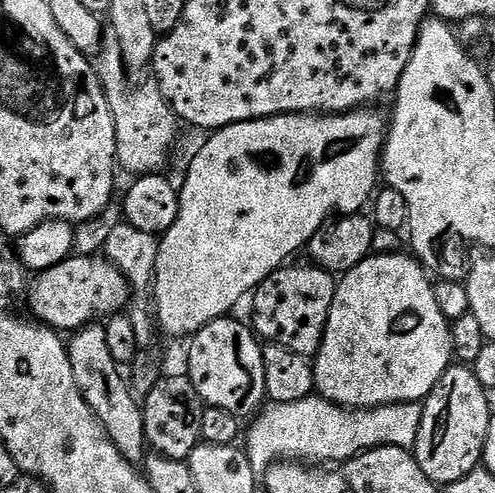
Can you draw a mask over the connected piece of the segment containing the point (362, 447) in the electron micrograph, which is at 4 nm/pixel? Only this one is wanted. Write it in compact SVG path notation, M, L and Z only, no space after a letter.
M317 394L308 398L300 398L300 402L273 402L267 403L249 421L250 429L245 429L244 451L248 462L252 462L252 470L255 477L265 477L270 465L279 462L313 462L318 466L337 466L361 452L367 452L373 448L384 446L396 446L407 450L413 449L420 434L420 422L422 421L422 404L383 404L380 408L363 408L355 410L340 404L333 404L330 400Z

